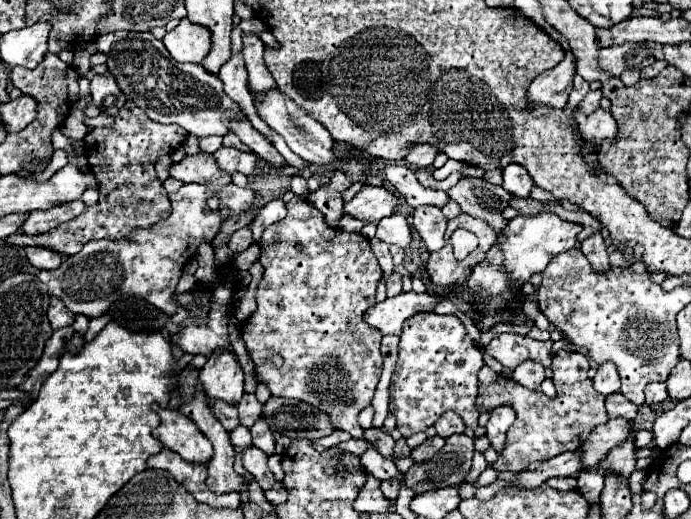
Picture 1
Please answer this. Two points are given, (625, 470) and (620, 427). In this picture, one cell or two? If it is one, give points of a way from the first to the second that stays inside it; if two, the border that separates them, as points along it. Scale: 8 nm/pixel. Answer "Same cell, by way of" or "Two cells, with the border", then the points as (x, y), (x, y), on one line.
Two cells, with the border (593, 470), (594, 467), (604, 463), (609, 452), (617, 444), (626, 440), (626, 437), (629, 437), (629, 434), (633, 432)

